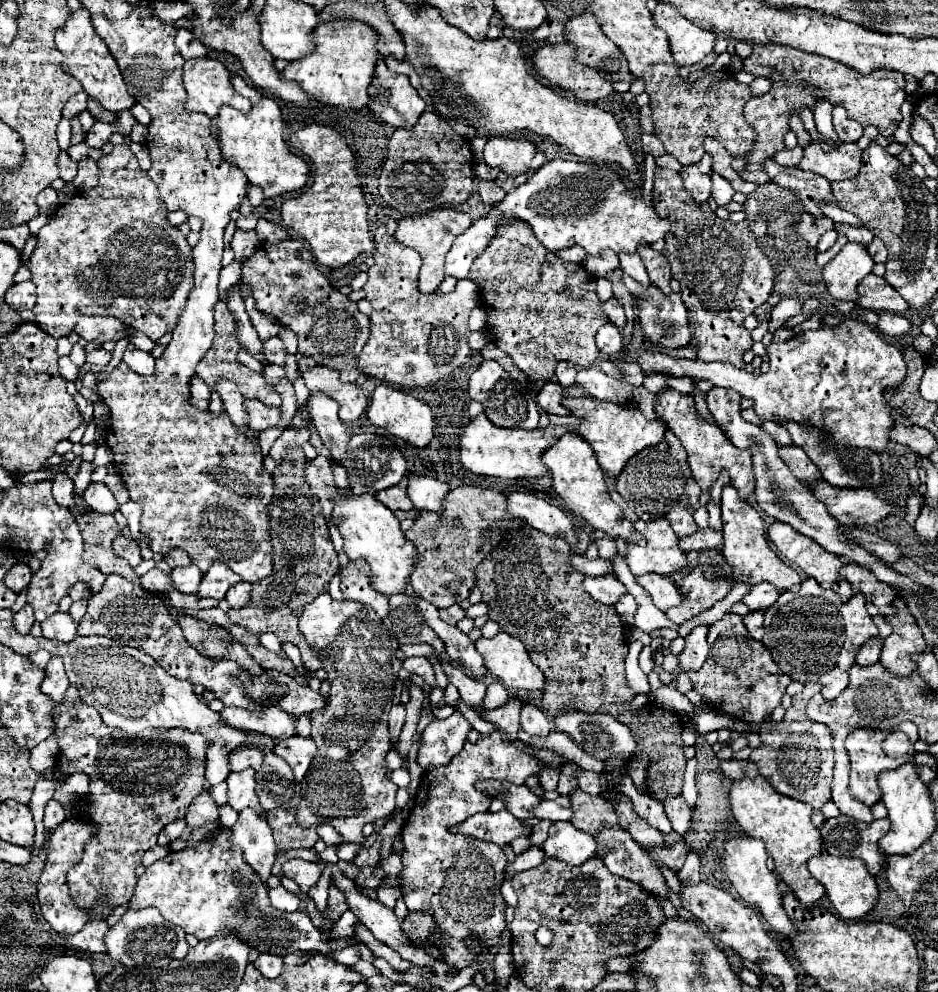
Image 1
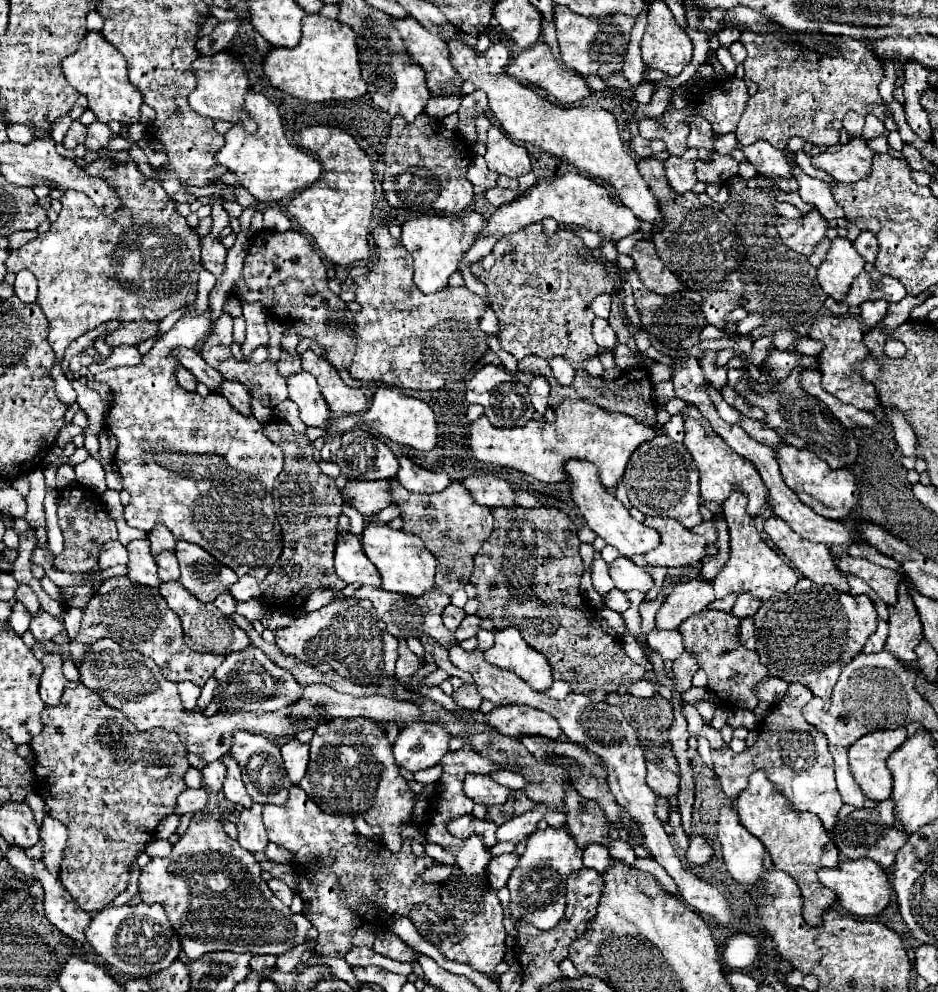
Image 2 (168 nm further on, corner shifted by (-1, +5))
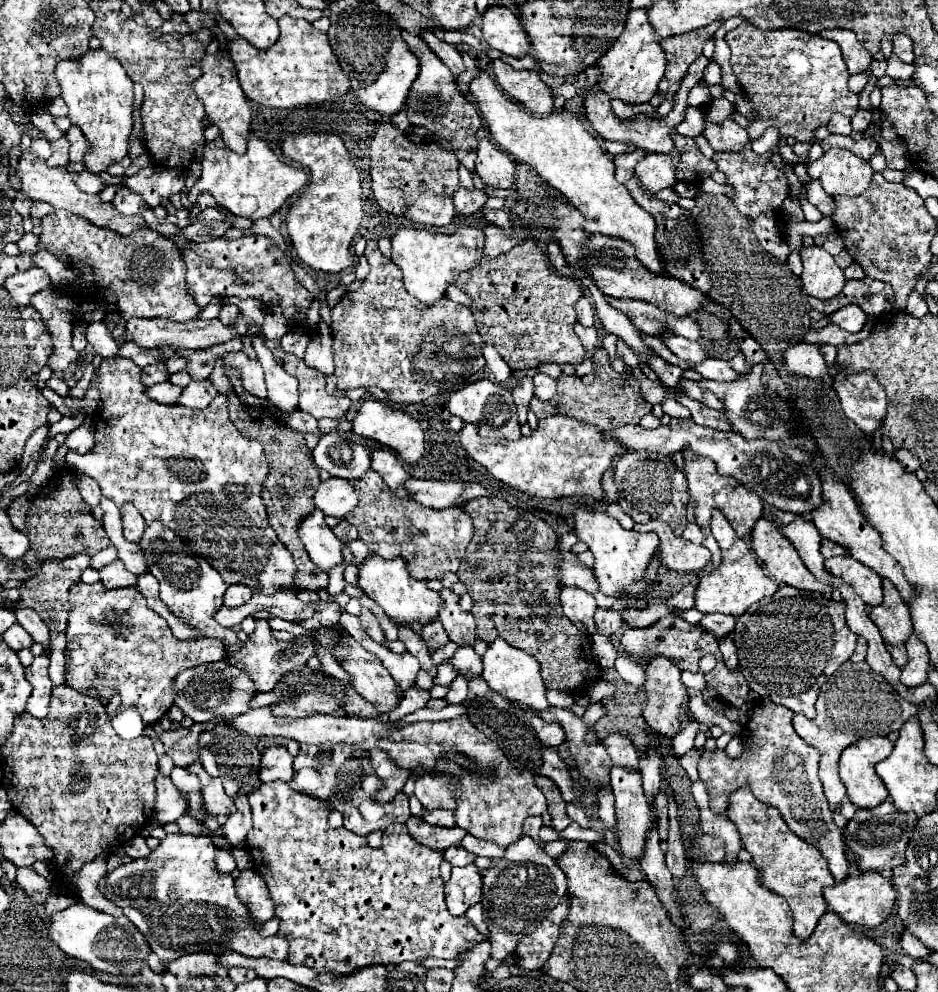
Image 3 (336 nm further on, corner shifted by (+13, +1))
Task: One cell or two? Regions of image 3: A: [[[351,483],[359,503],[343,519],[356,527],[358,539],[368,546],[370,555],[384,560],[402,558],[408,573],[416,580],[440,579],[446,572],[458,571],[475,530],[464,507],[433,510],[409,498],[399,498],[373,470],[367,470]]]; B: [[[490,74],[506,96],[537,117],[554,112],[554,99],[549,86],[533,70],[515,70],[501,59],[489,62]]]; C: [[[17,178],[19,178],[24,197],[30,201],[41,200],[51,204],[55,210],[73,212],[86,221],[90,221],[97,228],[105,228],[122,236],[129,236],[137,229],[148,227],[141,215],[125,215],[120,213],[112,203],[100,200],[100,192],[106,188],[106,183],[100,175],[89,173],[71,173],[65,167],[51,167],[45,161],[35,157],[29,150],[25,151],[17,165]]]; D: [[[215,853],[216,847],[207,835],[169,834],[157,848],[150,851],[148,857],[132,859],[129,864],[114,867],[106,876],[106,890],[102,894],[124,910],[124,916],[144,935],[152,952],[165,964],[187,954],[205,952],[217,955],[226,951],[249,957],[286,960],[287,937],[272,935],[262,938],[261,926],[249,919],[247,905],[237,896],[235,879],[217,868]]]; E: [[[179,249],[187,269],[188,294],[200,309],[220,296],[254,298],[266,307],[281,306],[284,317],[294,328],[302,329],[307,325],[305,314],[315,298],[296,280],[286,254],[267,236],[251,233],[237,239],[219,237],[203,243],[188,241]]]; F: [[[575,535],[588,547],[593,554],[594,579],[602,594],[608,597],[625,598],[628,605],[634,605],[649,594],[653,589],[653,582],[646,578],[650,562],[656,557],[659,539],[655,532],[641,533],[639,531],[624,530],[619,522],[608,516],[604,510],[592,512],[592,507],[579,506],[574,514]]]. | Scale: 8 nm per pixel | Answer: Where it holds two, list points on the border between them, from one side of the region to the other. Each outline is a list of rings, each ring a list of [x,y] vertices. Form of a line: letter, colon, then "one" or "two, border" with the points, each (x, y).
A: one
B: one
C: two, border (71, 173), (72, 179), (82, 190), (97, 195)
D: one
E: one
F: one

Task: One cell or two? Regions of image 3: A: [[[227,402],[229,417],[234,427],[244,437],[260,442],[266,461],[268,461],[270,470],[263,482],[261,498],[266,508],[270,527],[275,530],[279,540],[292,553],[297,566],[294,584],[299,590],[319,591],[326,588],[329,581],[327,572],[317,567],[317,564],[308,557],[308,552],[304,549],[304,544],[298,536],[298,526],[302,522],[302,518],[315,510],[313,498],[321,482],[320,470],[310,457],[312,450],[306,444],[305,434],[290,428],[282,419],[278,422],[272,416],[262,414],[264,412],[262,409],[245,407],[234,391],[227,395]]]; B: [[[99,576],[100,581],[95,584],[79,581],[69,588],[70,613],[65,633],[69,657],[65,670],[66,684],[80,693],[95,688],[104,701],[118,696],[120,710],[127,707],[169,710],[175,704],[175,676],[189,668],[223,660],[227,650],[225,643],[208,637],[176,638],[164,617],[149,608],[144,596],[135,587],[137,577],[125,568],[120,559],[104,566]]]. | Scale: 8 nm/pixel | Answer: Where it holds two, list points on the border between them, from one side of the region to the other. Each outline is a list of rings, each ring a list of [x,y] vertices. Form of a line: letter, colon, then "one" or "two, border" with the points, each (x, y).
A: one
B: two, border (99, 582), (107, 589), (134, 586)

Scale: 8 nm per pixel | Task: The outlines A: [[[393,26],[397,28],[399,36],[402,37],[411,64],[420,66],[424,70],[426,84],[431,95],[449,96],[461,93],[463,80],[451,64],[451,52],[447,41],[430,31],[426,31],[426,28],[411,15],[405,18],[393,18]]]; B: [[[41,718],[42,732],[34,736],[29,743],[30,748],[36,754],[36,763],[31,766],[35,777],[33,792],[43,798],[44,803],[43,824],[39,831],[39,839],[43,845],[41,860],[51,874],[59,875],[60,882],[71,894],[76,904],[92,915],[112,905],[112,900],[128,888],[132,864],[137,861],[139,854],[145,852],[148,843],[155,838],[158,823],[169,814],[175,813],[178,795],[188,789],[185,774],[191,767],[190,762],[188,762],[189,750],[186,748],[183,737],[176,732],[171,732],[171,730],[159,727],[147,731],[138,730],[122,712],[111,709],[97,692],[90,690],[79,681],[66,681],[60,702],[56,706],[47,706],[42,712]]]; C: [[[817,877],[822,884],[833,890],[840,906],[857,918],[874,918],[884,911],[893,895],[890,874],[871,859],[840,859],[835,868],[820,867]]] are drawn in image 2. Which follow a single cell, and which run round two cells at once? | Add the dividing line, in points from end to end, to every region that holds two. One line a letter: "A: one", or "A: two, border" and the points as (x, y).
A: one
B: two, border (44, 813), (49, 812), (66, 828), (67, 832), (58, 871), (59, 874)
C: one

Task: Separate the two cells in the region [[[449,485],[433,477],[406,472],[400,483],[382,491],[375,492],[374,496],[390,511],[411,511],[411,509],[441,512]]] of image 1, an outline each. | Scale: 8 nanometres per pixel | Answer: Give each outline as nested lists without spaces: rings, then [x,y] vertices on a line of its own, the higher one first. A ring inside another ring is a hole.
[[[406,472],[406,476],[408,478],[406,493],[414,509],[441,512],[445,495],[450,491],[449,485],[433,477],[411,472]]]
[[[407,476],[401,478],[400,483],[393,485],[382,491],[375,492],[374,496],[381,501],[385,507],[388,507],[390,511],[411,511],[414,509],[413,503],[411,503],[409,496],[406,493],[406,485],[408,484]]]

